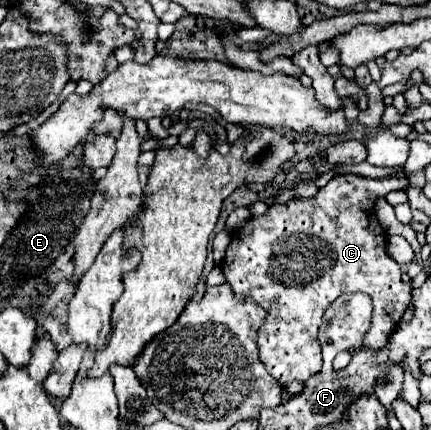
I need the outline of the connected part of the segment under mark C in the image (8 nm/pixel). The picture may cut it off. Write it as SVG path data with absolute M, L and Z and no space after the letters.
M335 175L323 189L319 189L317 197L275 203L265 215L251 217L243 225L243 231L233 231L227 255L223 259L223 273L235 297L253 299L265 309L267 317L259 329L259 357L281 385L291 381L307 381L321 371L323 359L317 329L327 305L331 305L339 295L361 291L373 299L373 319L371 329L367 329L363 337L363 349L377 351L379 347L385 347L391 331L395 325L399 325L411 301L411 287L403 283L399 263L387 255L387 233L379 227L367 203L377 203L379 197L385 197L393 189L405 189L407 185L409 181L405 177L367 179L359 175Z

